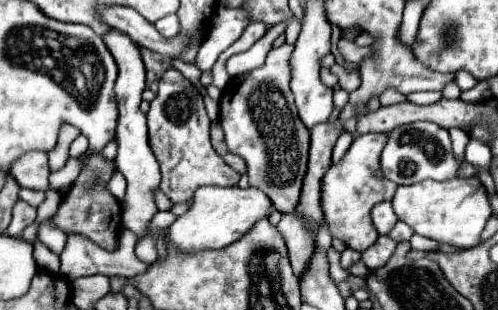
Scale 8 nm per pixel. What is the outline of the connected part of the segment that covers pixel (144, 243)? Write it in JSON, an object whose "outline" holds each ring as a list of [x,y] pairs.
{"outline":[[[147,236],[145,239],[141,239],[139,243],[137,243],[137,247],[135,247],[135,255],[139,257],[139,259],[143,259],[145,263],[155,263],[155,259],[157,259],[157,249],[155,249],[155,237]]]}

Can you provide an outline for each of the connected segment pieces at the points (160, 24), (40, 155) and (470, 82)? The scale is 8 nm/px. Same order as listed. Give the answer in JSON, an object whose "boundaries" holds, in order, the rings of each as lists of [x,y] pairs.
{"boundaries":[[[[167,15],[163,19],[159,19],[155,23],[157,31],[163,35],[163,37],[175,37],[179,33],[179,17],[177,15]]],[[[29,151],[21,159],[17,159],[11,167],[11,175],[15,175],[15,179],[21,187],[35,189],[35,191],[51,189],[47,153],[43,153],[43,151]]],[[[455,71],[455,83],[461,87],[461,89],[471,89],[477,85],[477,79],[467,73],[467,71]]]]}

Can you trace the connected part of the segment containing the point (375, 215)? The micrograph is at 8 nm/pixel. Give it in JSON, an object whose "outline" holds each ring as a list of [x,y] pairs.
{"outline":[[[391,201],[377,203],[373,207],[373,211],[371,211],[371,219],[373,219],[373,225],[377,227],[377,231],[381,235],[387,235],[395,227],[395,223],[399,221],[395,211],[393,211],[393,207],[391,207]]]}

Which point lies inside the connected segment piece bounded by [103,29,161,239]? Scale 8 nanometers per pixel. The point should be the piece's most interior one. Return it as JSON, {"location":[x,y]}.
{"location":[135,160]}

